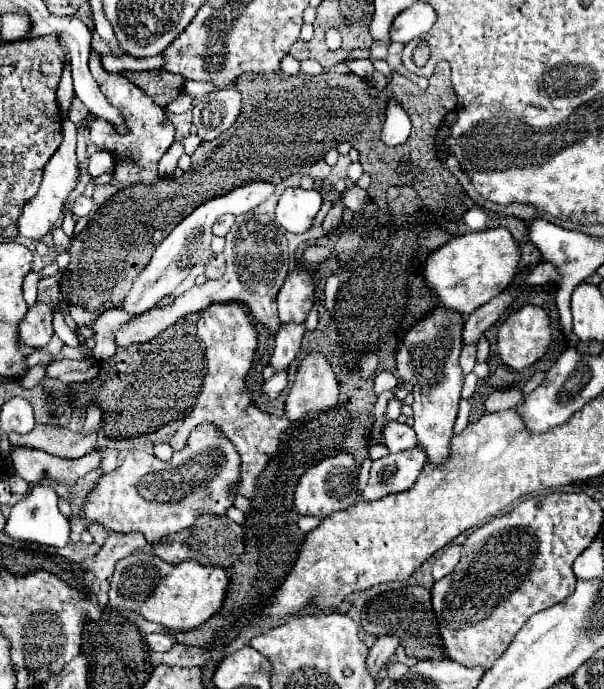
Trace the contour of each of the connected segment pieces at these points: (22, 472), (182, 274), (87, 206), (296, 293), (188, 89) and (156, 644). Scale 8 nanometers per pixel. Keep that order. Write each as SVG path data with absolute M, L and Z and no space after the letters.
M11 446L11 462L15 472L29 484L37 482L61 482L61 484L75 484L81 476L89 470L99 466L103 460L103 450L97 448L91 454L67 460L43 450L27 448L27 446Z
M253 182L253 184L247 184L247 186L241 186L241 188L235 188L223 196L217 196L213 200L209 200L207 204L201 204L199 208L195 208L185 220L181 220L169 234L167 238L155 248L151 260L147 262L147 266L139 272L139 276L135 278L135 284L131 286L125 302L123 302L123 310L127 310L129 314L141 314L141 312L147 312L149 308L157 306L157 302L161 298L165 298L169 292L173 292L189 274L191 266L195 262L201 260L201 256L205 254L205 250L209 248L209 232L211 232L211 226L215 224L215 220L223 214L245 214L253 208L257 208L259 204L263 204L271 194L275 192L275 186L273 184L267 184L267 182Z
M79 196L73 204L73 214L81 218L81 216L87 216L91 212L91 208L93 208L93 200L89 196Z
M305 266L287 274L277 294L277 310L283 324L305 322L309 310L313 308L313 290L315 286Z
M191 80L191 84L189 84L189 82L185 84L185 90L183 90L183 92L199 98L199 96L211 94L211 92L215 92L215 90L217 90L215 84L209 84L209 82L193 82L193 80Z
M147 634L145 640L147 640L147 646L151 650L155 650L155 652L167 652L175 644L175 640L171 636L167 636L167 634Z

